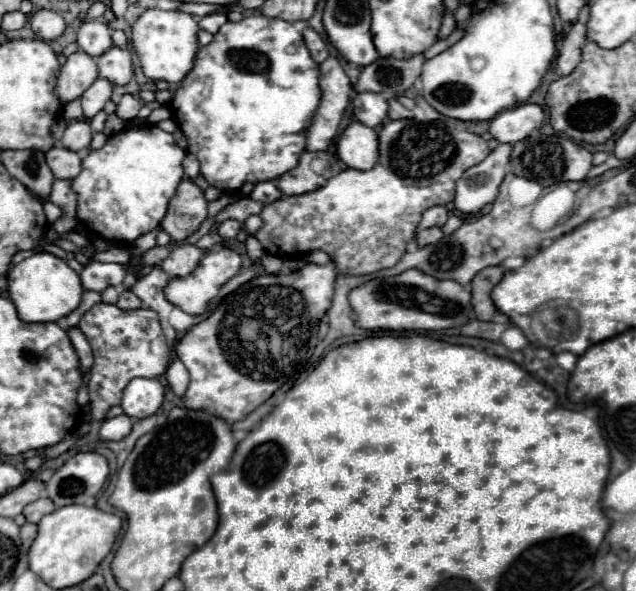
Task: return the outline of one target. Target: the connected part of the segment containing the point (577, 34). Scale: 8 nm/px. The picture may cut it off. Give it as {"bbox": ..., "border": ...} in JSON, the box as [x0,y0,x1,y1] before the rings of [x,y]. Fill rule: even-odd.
{"bbox":[555,23,587,77],"border":[[[573,23],[573,27],[559,41],[559,55],[555,59],[555,75],[557,77],[569,75],[577,67],[577,63],[581,61],[581,49],[585,43],[587,43],[585,25]]]}

